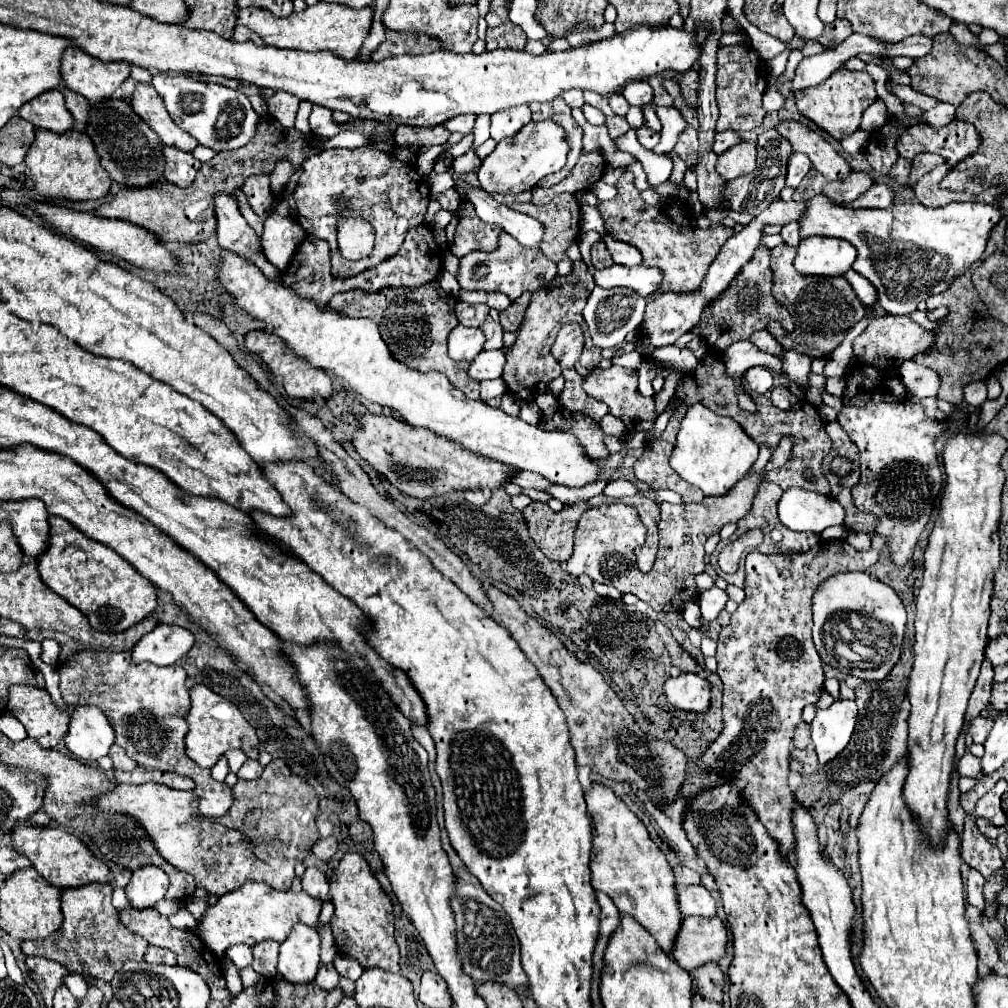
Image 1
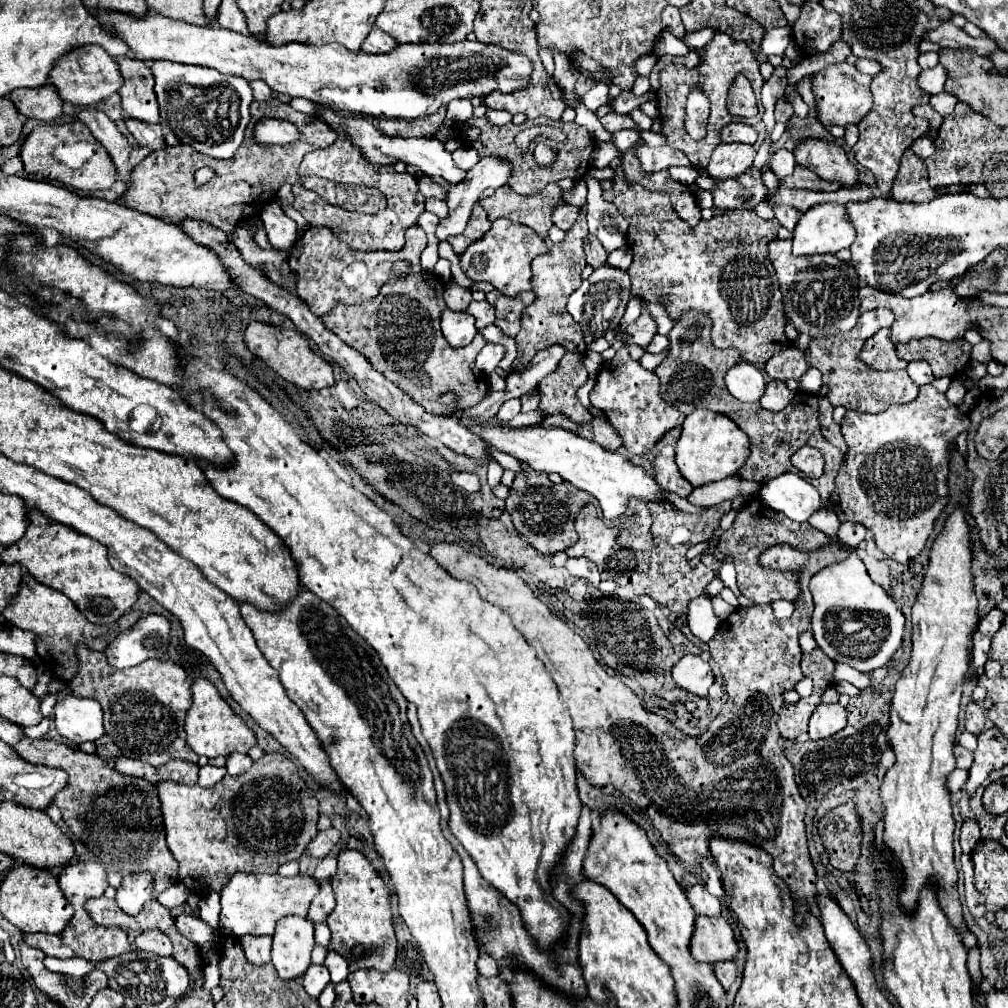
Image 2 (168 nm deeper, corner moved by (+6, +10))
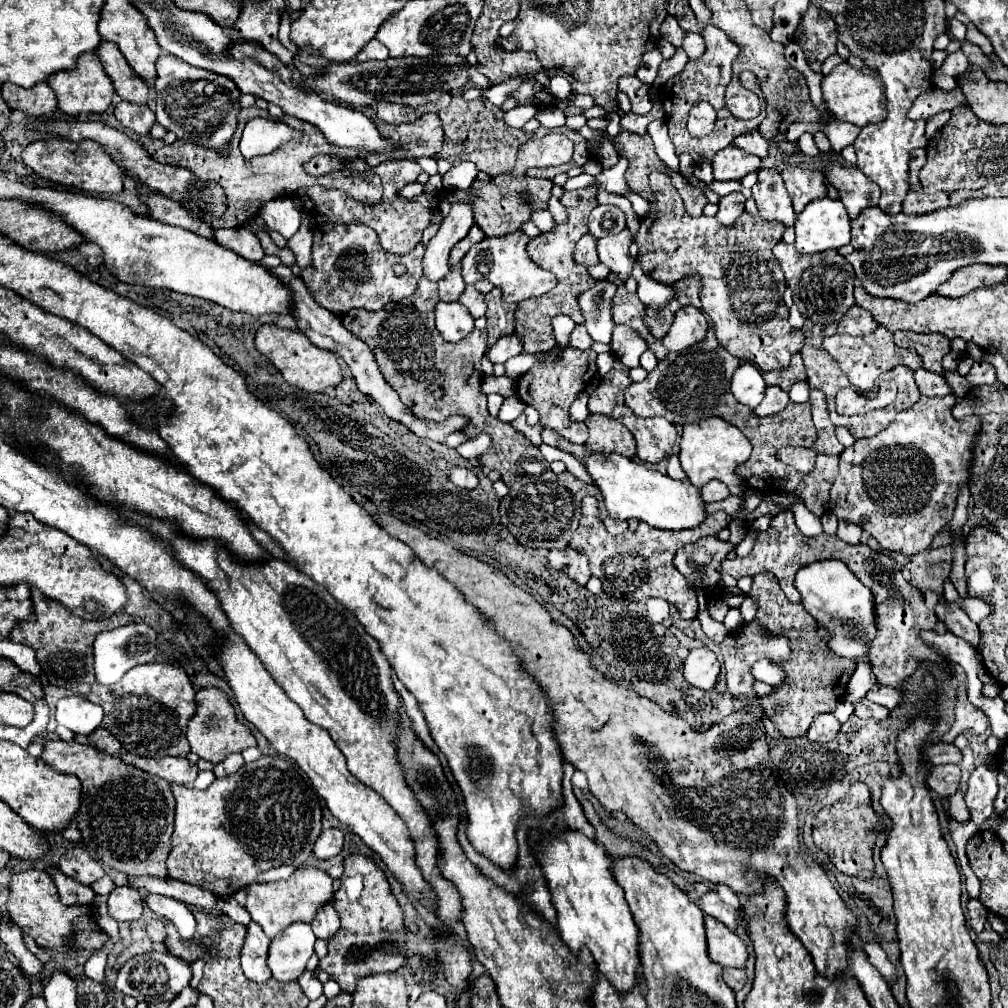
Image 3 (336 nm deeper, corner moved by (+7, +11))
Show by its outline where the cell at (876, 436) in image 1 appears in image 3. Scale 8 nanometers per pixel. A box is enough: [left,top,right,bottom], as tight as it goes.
[830,396,982,556]

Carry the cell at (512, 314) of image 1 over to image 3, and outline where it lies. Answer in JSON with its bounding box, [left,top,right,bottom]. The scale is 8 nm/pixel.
[486,288,516,348]

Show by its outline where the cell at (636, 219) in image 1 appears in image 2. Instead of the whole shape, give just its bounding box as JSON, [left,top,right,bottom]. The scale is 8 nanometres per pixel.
[603,165,789,365]

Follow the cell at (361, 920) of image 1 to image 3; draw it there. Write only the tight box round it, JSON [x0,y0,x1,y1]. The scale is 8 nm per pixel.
[318,854,404,994]

